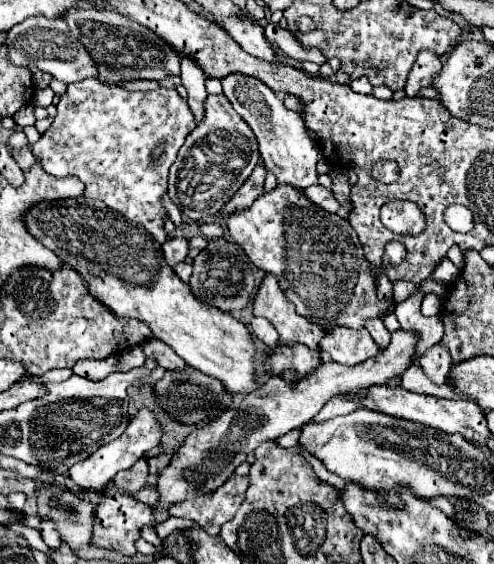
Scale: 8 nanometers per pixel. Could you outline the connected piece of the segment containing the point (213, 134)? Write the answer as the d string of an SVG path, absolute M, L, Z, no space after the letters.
M208 95L202 123L186 137L178 157L170 169L168 195L178 205L182 215L198 221L218 215L230 197L250 177L250 171L260 161L258 143L248 123L238 117L224 95Z

